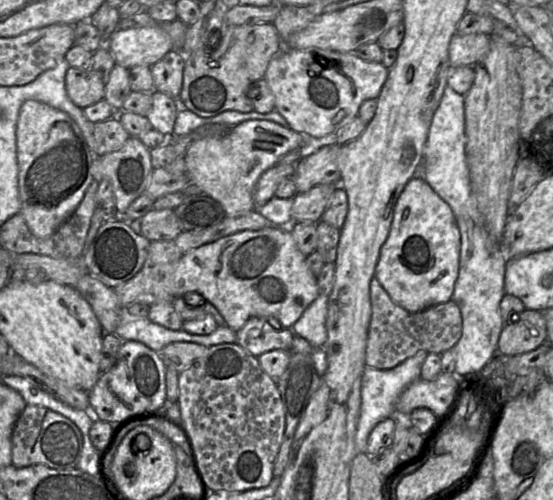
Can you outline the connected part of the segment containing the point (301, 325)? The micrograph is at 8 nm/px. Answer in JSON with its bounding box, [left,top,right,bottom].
[291,293,328,348]

